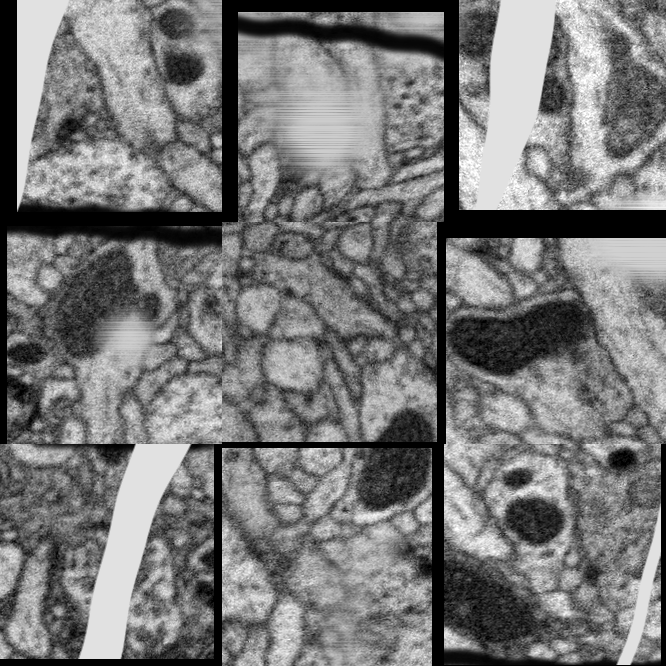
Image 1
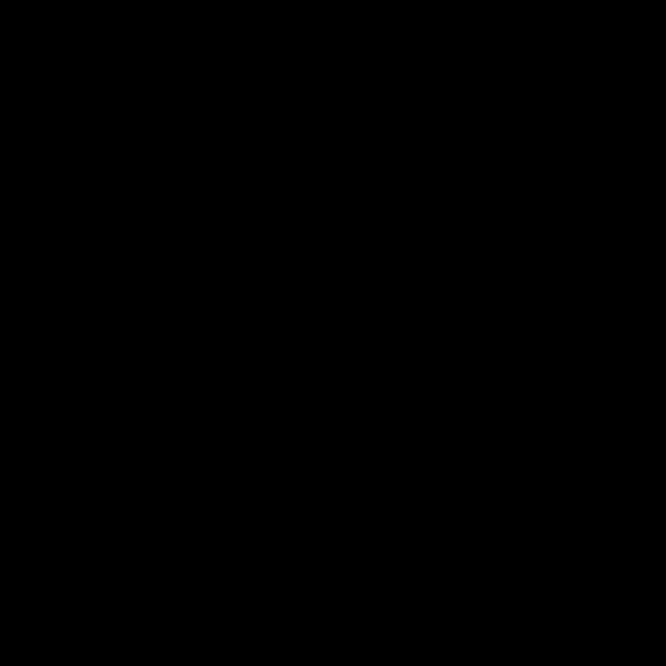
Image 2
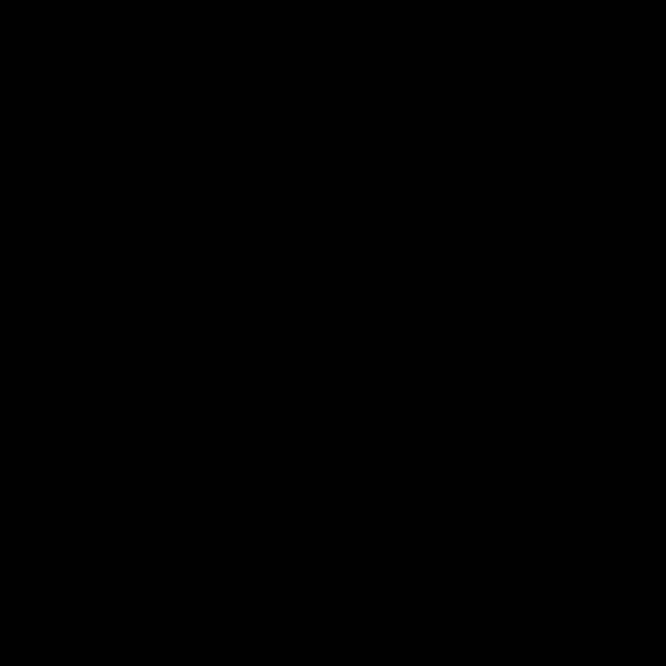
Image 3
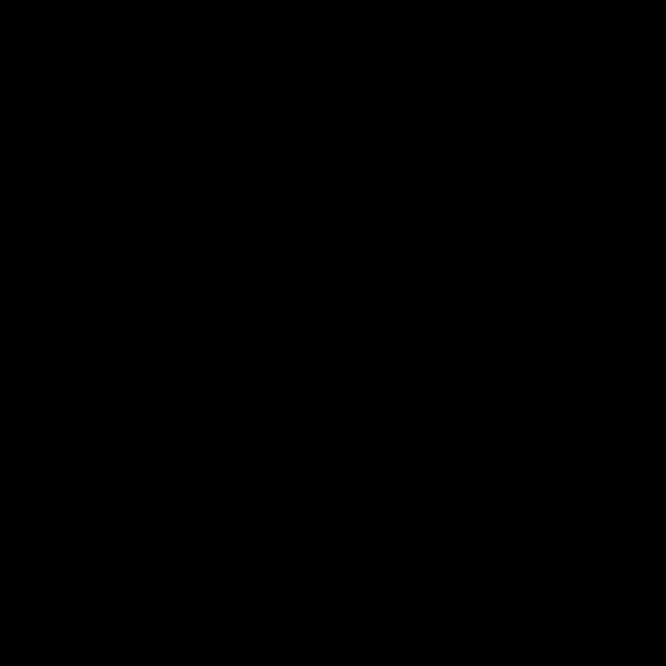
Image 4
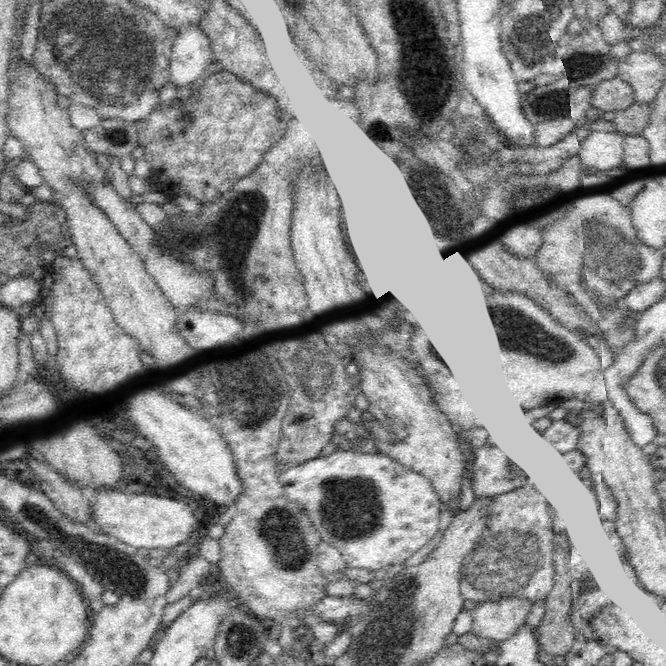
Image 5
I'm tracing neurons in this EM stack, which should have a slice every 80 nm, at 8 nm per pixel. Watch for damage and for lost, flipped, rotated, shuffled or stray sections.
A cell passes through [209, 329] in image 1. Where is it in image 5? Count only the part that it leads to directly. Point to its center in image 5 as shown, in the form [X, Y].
[497, 620]

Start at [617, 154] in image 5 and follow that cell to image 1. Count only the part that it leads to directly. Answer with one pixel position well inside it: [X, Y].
[256, 306]

